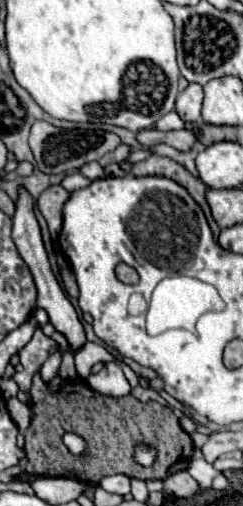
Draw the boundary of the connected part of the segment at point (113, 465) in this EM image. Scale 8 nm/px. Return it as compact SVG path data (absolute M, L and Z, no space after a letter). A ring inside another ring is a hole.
M35 373L33 377L29 395L31 409L35 413L35 419L25 433L25 451L29 459L25 471L29 475L71 477L89 485L97 485L103 477L117 473L143 481L165 479L167 475L177 473L177 467L179 471L185 469L193 453L193 441L181 425L177 427L179 419L175 417L175 413L169 407L159 405L157 401L141 403L133 395L125 395L119 399L105 397L89 389L87 381L81 377L65 379L57 391L51 391L39 373ZM65 431L73 431L85 437L85 441L89 443L85 455L75 457L69 453L69 449L61 441L61 435ZM137 443L149 443L157 449L157 457L151 467L141 467L133 461L133 445Z

